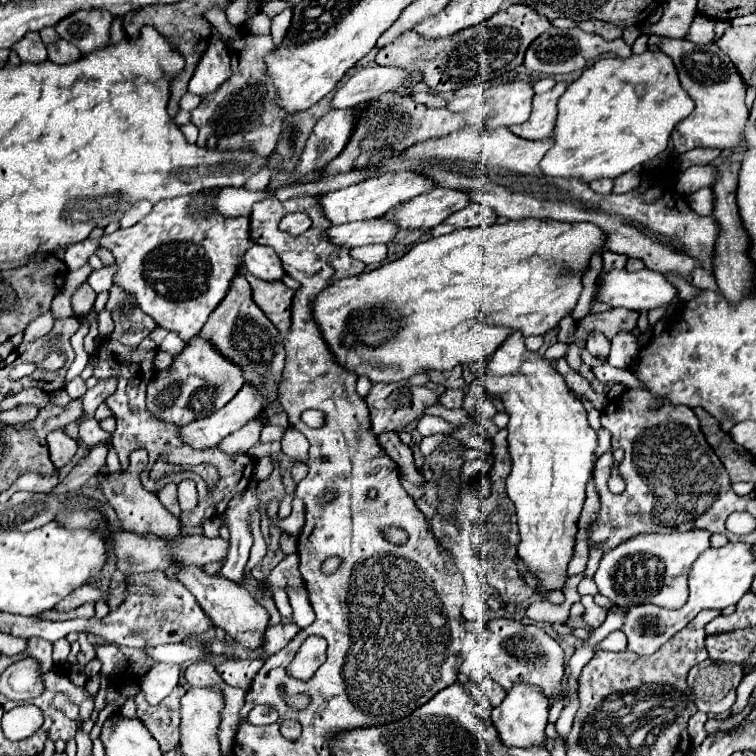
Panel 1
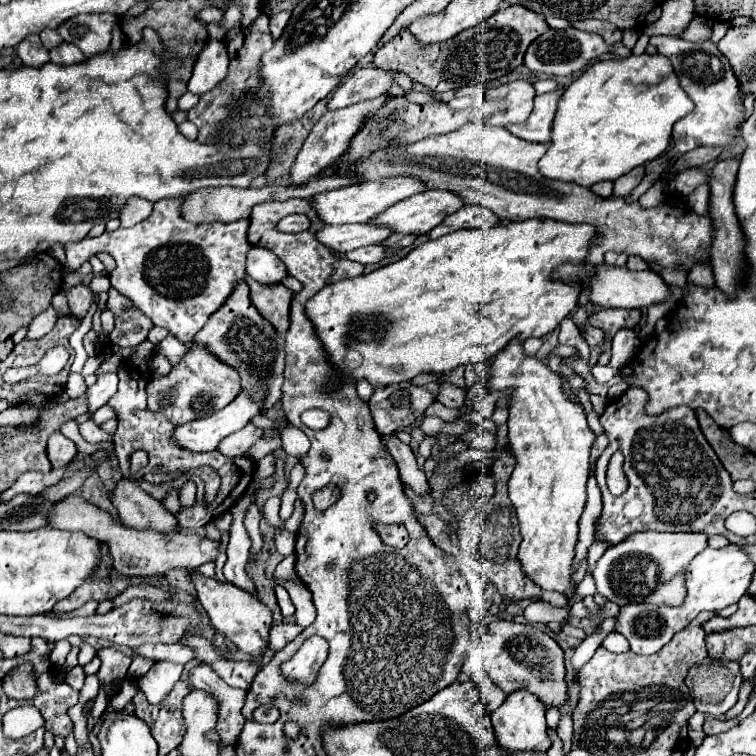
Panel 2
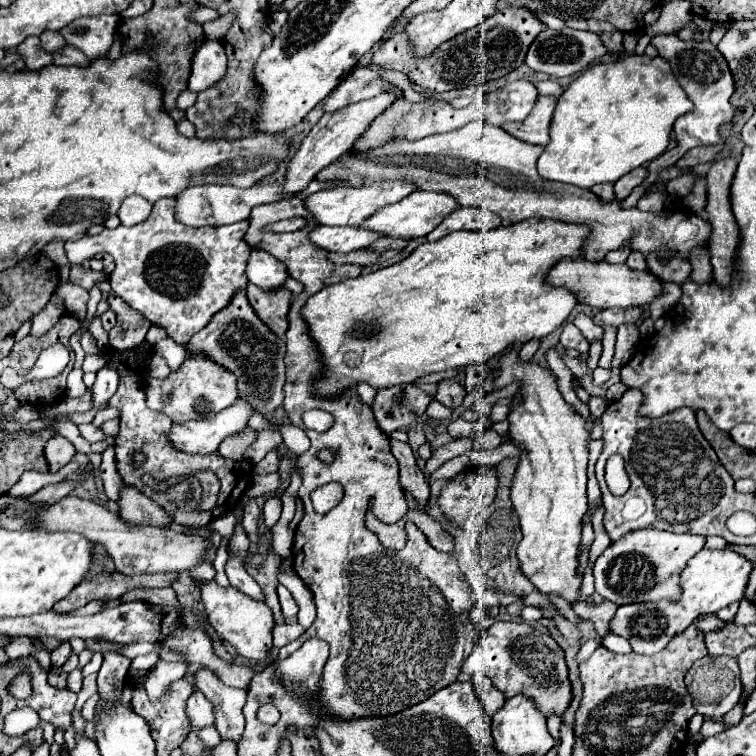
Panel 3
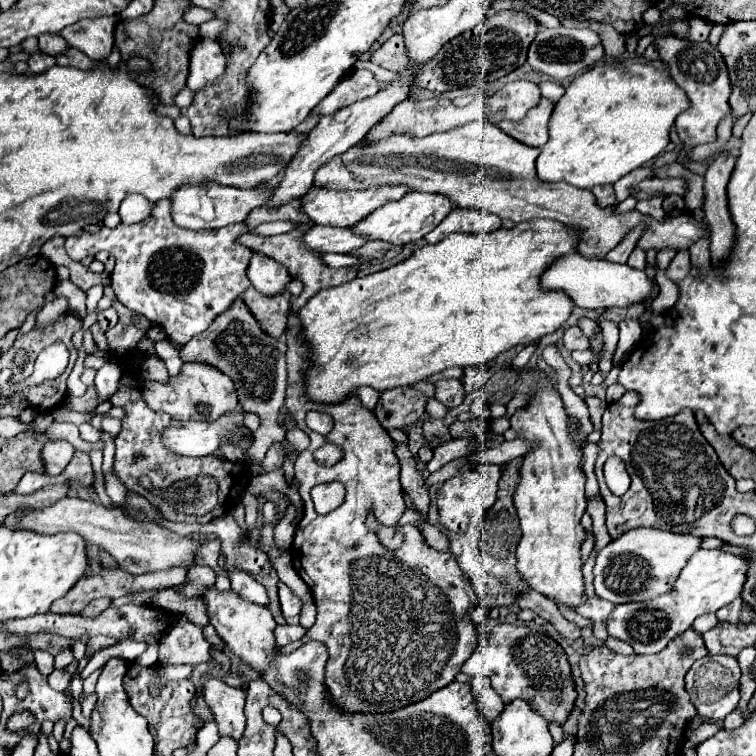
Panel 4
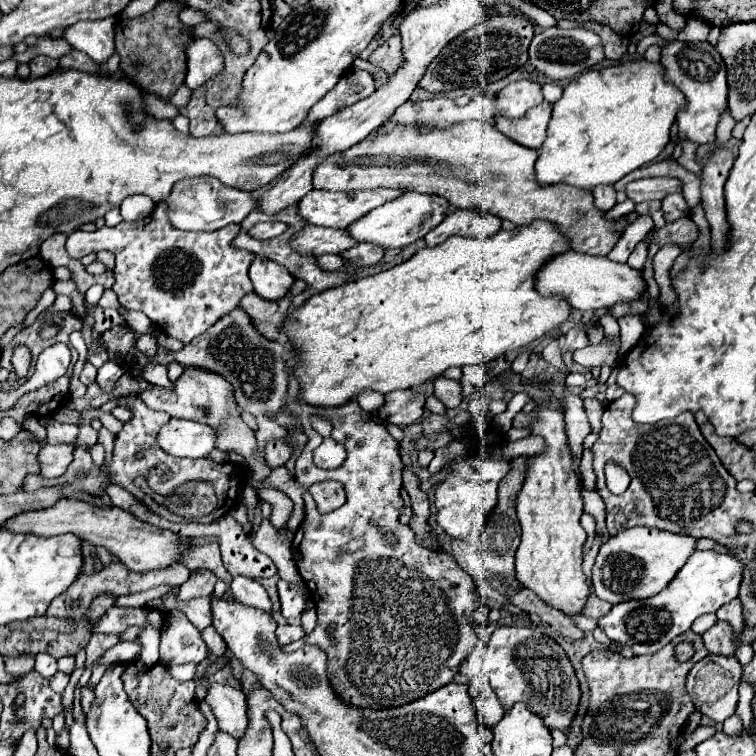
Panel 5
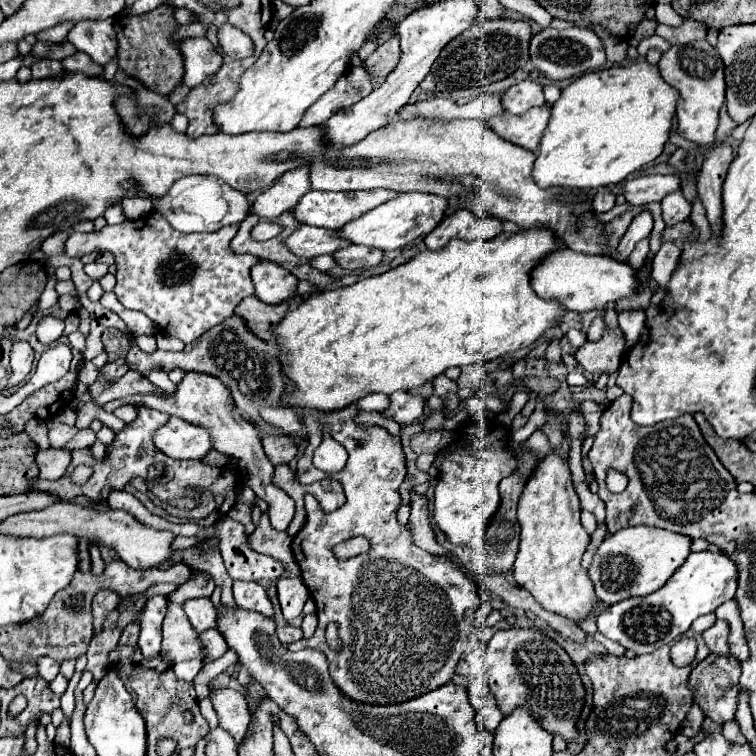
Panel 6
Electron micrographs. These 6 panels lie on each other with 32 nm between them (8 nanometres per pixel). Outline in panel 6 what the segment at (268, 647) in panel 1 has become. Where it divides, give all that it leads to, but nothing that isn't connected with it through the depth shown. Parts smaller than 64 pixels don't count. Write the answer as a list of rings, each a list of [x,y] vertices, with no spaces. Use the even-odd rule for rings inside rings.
[[[282,626],[282,628],[276,628],[276,634],[280,638],[280,642],[286,646],[286,644],[292,644],[296,640],[302,638],[302,628],[296,628],[296,626]]]

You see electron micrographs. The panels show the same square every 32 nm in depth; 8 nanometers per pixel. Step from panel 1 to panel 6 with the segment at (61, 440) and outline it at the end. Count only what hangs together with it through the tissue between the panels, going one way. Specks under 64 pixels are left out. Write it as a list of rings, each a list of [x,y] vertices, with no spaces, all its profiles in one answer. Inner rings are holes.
[[[46,448],[36,454],[36,464],[40,468],[40,478],[56,480],[66,474],[66,468],[72,460],[72,452],[66,448]]]

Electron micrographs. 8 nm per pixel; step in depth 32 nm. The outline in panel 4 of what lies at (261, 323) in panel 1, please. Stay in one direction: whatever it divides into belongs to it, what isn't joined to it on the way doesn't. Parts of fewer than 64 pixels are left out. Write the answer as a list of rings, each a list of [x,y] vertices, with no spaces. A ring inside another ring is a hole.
[[[240,296],[240,300],[236,300],[236,304],[232,304],[232,308],[228,308],[228,312],[222,312],[222,316],[216,316],[216,320],[204,332],[196,334],[186,346],[182,346],[184,362],[194,362],[194,360],[206,362],[206,364],[216,366],[224,374],[232,376],[232,380],[236,384],[238,400],[244,406],[244,410],[256,412],[260,416],[262,426],[254,432],[254,444],[248,448],[246,460],[260,462],[260,460],[264,460],[264,454],[272,444],[282,444],[284,442],[284,428],[276,422],[276,416],[278,416],[278,410],[284,404],[284,392],[286,392],[286,362],[284,362],[284,354],[286,354],[286,344],[276,340],[274,336],[268,336],[260,328],[260,322],[252,316],[252,312],[248,312],[248,306],[244,304],[242,296]]]

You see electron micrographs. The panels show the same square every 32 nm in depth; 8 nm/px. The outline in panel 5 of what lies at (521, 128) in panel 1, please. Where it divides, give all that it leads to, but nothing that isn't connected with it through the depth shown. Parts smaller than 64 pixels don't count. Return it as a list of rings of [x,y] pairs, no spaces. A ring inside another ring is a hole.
[[[544,100],[540,106],[530,108],[530,112],[526,112],[518,120],[500,116],[498,120],[490,120],[490,124],[496,126],[502,134],[512,138],[514,142],[538,150],[540,144],[544,144],[550,114],[552,114],[552,104],[548,100]]]

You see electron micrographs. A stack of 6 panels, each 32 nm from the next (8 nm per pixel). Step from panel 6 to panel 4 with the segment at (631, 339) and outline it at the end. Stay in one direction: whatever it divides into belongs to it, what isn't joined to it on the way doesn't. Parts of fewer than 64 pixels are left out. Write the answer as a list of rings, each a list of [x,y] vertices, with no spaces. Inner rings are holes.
[[[624,320],[618,326],[620,326],[620,340],[618,340],[616,354],[614,354],[614,366],[620,366],[624,364],[624,360],[628,360],[628,356],[632,354],[632,350],[636,348],[642,336],[642,328],[638,320]]]

